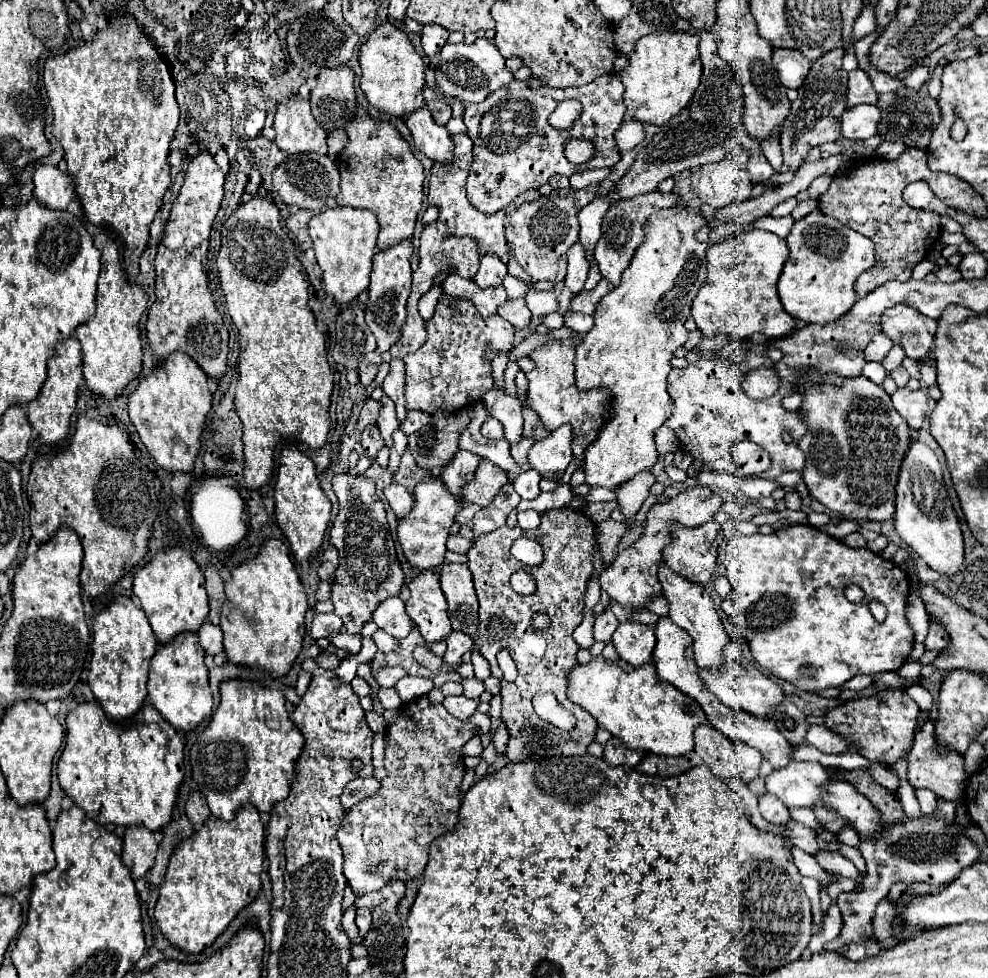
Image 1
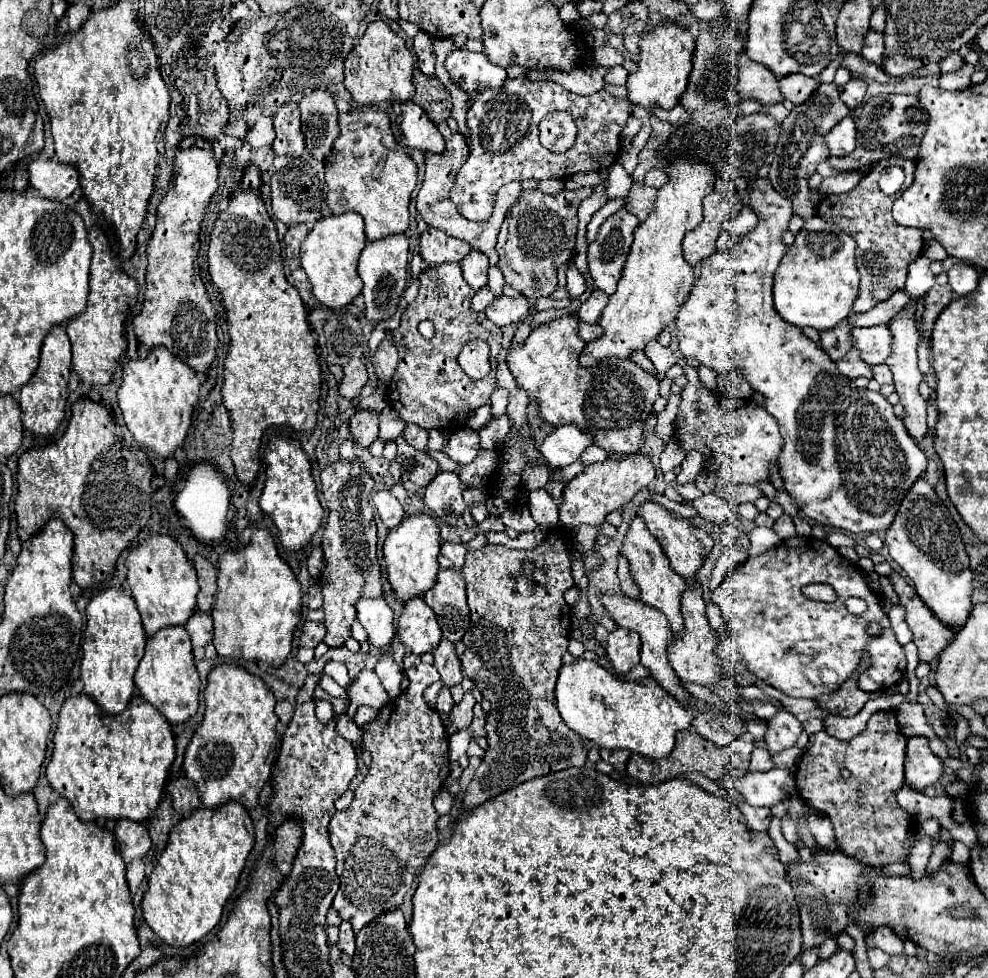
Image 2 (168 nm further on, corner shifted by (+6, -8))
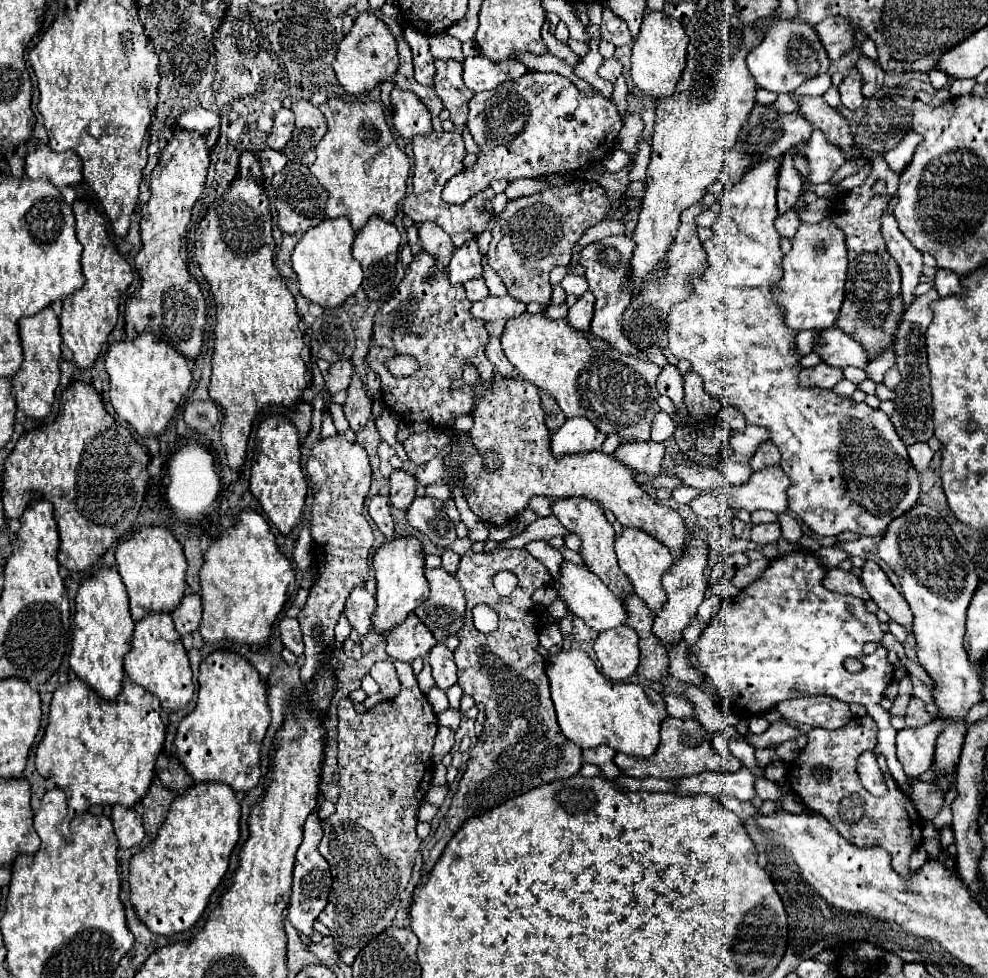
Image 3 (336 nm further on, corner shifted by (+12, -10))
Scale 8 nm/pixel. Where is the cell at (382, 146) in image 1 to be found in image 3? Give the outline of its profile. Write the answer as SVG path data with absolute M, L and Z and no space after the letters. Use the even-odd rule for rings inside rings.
M329 97L319 109L327 119L327 133L317 145L317 159L309 169L329 191L327 217L347 217L355 231L371 215L393 221L397 203L407 193L405 181L411 165L397 147L383 109L373 101L345 101L339 97Z

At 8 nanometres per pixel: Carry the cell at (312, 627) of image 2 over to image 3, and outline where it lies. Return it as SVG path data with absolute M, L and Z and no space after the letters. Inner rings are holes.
M283 617L279 621L279 639L295 655L303 655L303 633L297 619Z

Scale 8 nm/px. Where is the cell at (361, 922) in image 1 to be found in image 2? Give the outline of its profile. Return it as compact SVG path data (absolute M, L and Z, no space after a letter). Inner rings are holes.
M343 921L339 925L339 949L345 953L345 955L353 955L355 953L355 931L351 927L349 921Z

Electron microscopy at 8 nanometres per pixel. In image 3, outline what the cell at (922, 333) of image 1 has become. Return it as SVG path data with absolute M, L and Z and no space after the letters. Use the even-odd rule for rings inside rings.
M829 327L819 333L819 339L813 341L813 353L817 353L819 359L831 367L867 367L865 349L837 327Z

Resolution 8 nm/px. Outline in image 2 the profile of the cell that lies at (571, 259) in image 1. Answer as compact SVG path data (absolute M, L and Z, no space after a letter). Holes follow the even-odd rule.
M569 265L567 267L567 291L569 291L569 295L579 297L585 293L585 289L587 289L587 285L585 285L583 275L579 273L579 269L575 265Z

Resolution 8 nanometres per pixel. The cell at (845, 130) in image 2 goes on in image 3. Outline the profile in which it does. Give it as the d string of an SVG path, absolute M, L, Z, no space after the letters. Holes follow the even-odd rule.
M815 129L813 135L809 137L809 143L805 149L805 159L807 159L807 167L811 171L807 177L803 177L803 183L809 183L809 185L827 183L831 179L831 175L845 163L843 153L837 151L837 147L833 147L819 129Z

